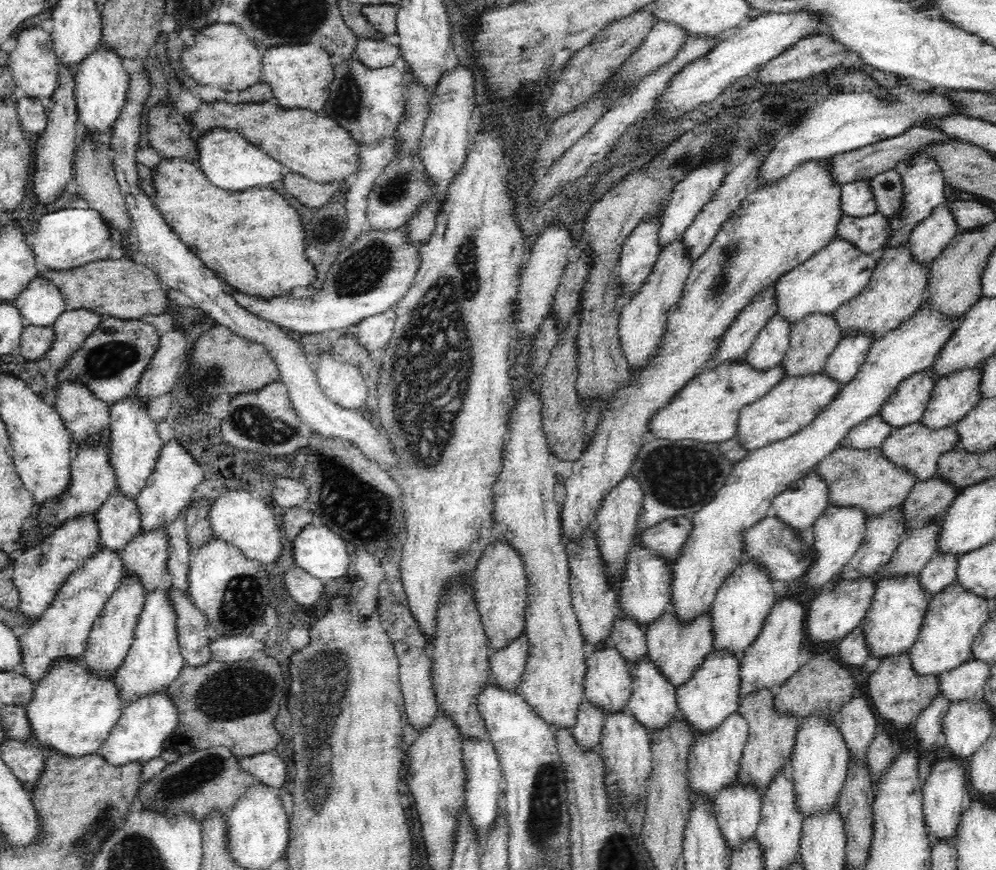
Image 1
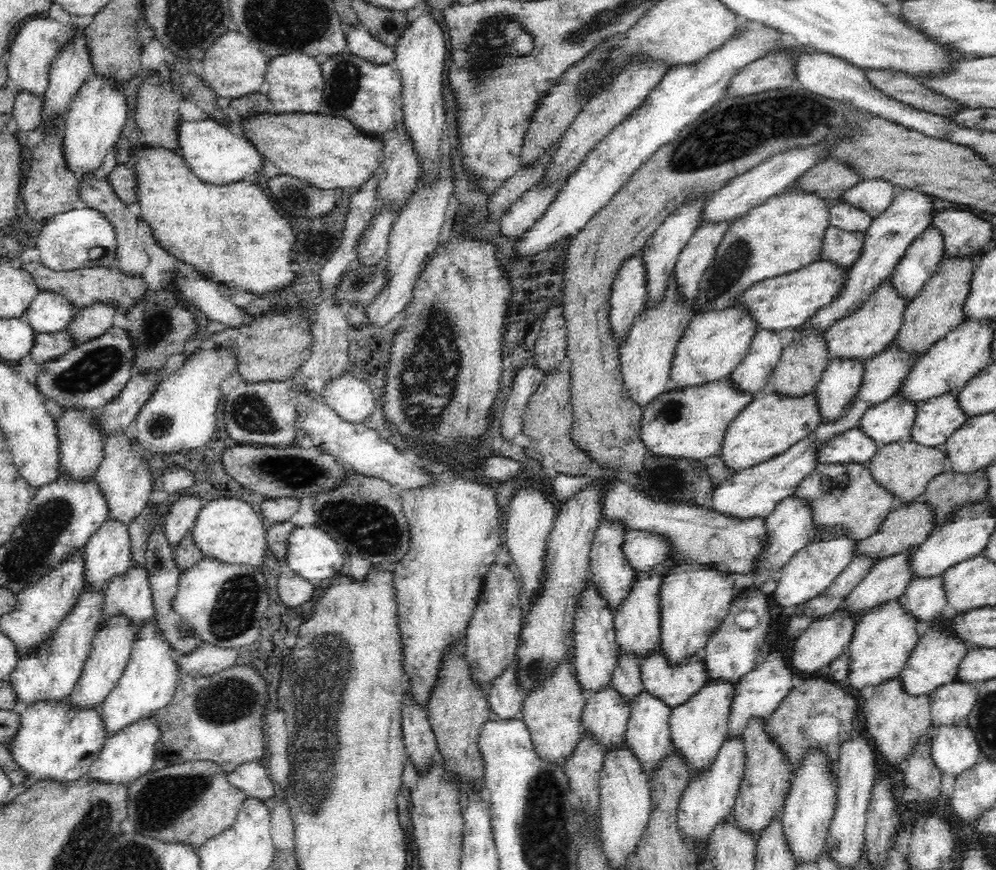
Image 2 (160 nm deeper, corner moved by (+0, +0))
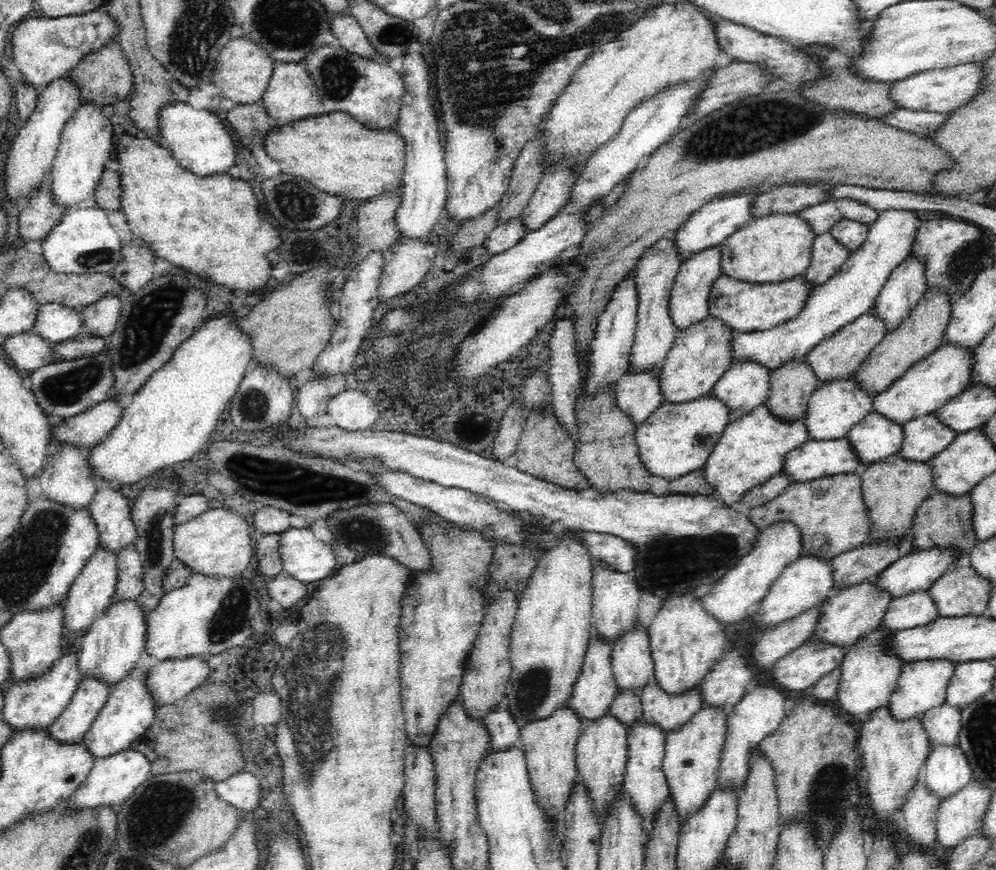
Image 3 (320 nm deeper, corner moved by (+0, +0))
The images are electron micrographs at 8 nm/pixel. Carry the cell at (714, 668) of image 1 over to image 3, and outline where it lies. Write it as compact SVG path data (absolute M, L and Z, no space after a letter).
M702 705L683 725L669 730L665 738L664 773L670 795L678 805L681 824L708 800L718 782L725 738L728 709L722 705Z

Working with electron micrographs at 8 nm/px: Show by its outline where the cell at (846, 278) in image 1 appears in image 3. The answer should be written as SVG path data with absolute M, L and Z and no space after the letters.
M721 275L712 286L709 315L720 318L737 332L763 332L793 322L805 310L815 286L803 275L782 282L741 282Z

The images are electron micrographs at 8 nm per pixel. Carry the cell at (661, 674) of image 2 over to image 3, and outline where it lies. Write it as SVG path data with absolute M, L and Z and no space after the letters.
M655 676L639 690L642 701L642 717L654 719L666 731L675 729L686 722L704 702L701 685L692 685L686 690L670 694L662 689Z

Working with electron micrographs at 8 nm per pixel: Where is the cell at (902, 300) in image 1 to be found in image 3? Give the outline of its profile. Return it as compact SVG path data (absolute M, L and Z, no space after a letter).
M871 309L866 314L840 328L836 334L820 342L807 356L808 363L814 367L816 375L820 377L820 382L825 380L839 379L854 375L856 370L864 364L868 356L880 345L880 342L886 337L887 326L877 311Z

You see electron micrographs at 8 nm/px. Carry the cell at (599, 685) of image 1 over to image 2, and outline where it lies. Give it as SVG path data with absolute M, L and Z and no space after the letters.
M612 682L588 694L582 715L582 728L592 731L608 748L624 739L630 710L626 695Z

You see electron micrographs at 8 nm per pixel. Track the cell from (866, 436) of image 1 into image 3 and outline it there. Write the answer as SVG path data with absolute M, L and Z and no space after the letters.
M843 436L835 439L807 440L804 444L792 449L792 452L788 452L782 469L786 469L792 475L792 482L797 483L824 475L854 473L861 470L861 465L862 459L856 453L854 445L848 436Z

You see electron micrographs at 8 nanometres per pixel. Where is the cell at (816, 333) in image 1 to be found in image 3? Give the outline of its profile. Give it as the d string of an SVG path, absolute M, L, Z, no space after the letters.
M798 357L772 369L769 381L770 394L765 406L779 418L789 420L805 416L820 377L806 357Z

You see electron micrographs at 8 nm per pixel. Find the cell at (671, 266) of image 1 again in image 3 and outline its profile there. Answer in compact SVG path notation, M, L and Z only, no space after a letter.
M629 365L615 382L616 403L633 422L639 424L644 422L664 400L660 386L658 366L636 369Z

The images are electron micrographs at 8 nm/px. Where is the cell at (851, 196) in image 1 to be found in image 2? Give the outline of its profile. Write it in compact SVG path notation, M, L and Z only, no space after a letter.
M844 197L833 200L830 207L830 225L839 226L844 230L866 231L874 218L859 206L852 205Z

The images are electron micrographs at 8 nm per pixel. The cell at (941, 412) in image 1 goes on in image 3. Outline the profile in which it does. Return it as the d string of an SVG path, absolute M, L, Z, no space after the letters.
M939 410L912 418L904 424L904 440L899 450L900 454L912 460L931 460L935 454L944 450L958 434L954 427L945 424L939 417Z

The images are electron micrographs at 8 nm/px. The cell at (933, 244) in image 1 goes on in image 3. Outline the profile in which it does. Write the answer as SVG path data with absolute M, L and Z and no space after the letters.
M912 253L899 266L896 266L896 269L890 274L888 281L876 300L874 308L877 314L880 314L885 321L888 332L892 332L902 319L908 318L908 314L912 312L918 305L918 302L924 297L925 290L927 289L927 265L928 259L926 257Z

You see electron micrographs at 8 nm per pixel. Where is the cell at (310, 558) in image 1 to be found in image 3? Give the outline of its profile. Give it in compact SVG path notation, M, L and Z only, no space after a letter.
M287 528L281 532L283 570L300 582L314 582L334 574L338 566L334 547L322 542L311 528Z

